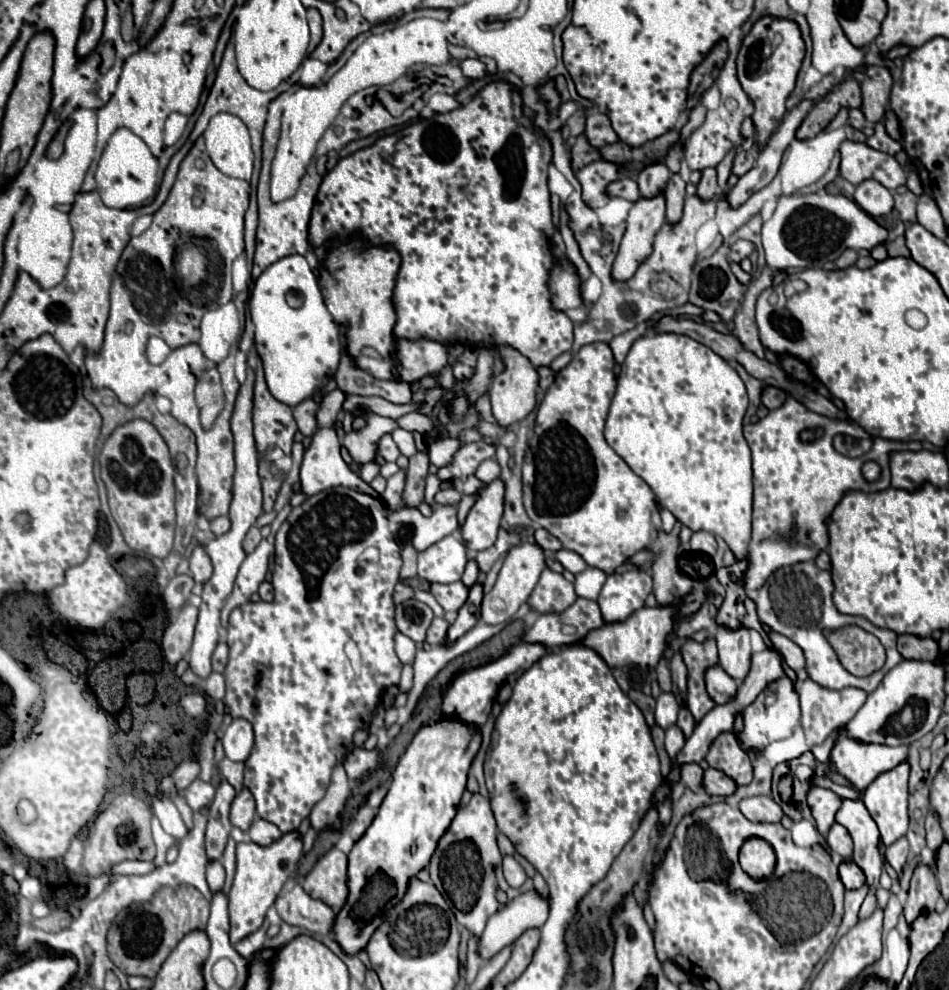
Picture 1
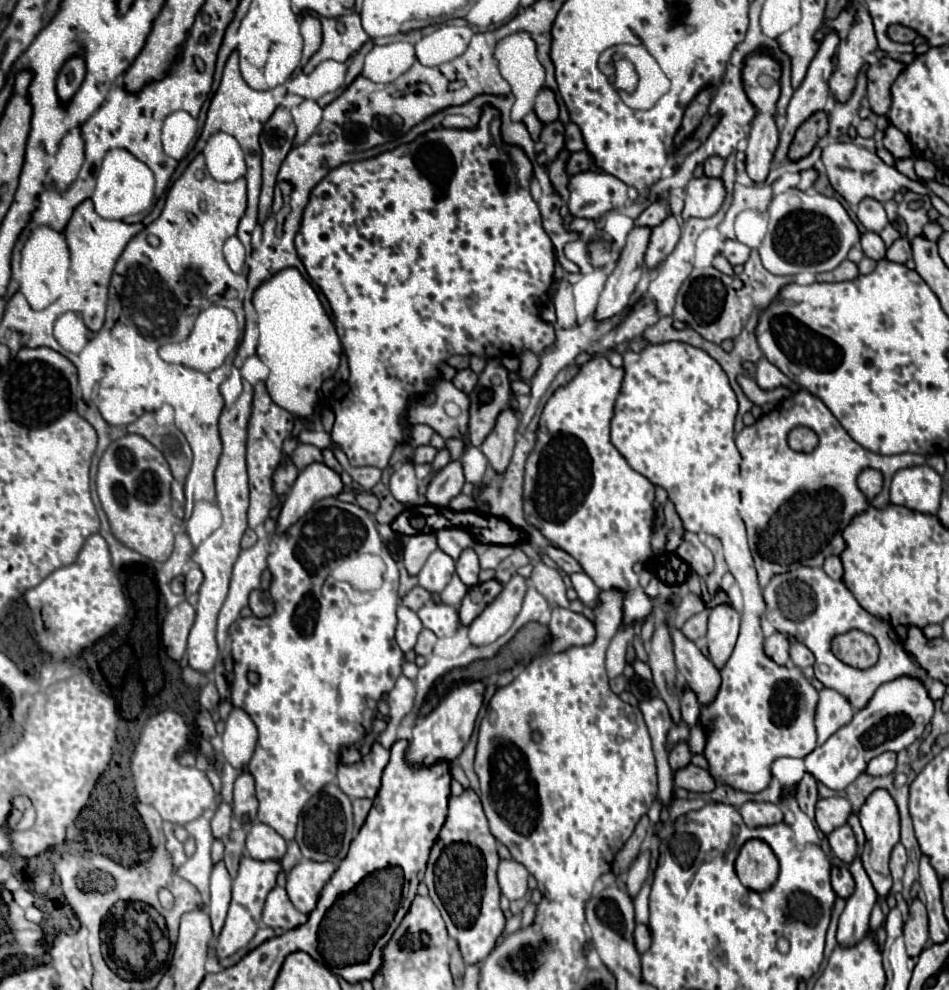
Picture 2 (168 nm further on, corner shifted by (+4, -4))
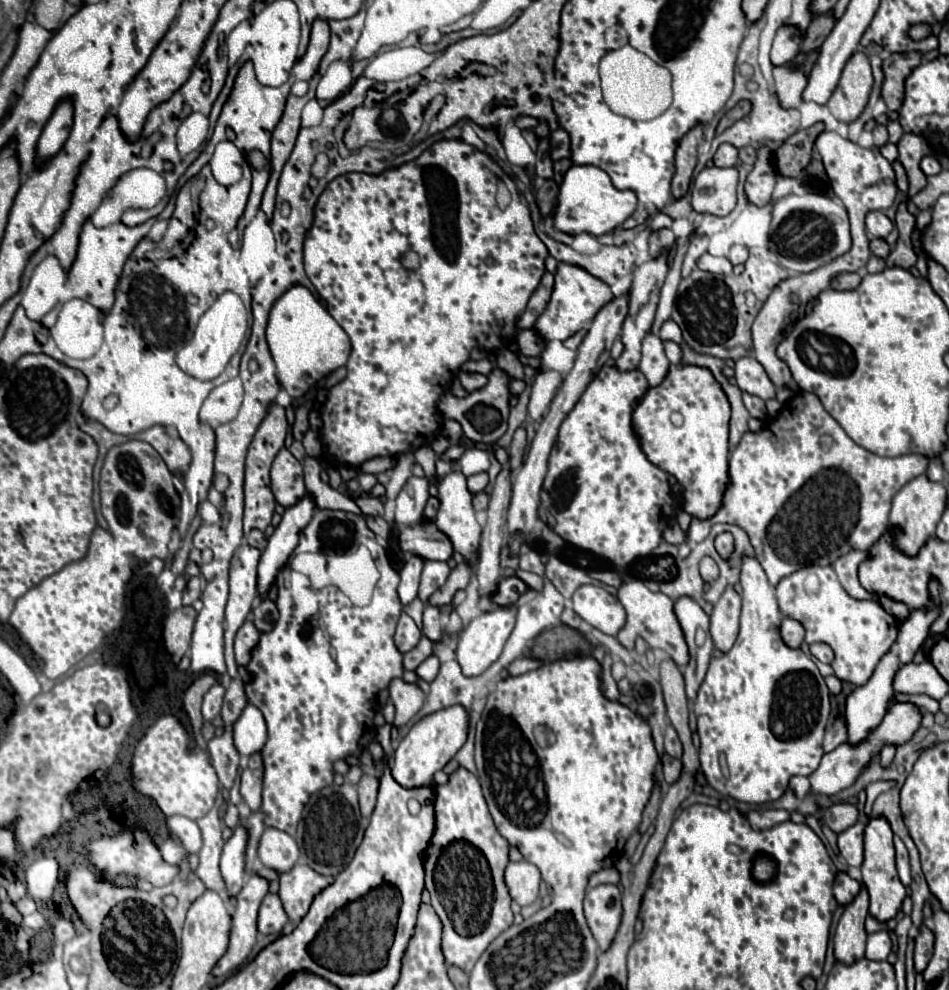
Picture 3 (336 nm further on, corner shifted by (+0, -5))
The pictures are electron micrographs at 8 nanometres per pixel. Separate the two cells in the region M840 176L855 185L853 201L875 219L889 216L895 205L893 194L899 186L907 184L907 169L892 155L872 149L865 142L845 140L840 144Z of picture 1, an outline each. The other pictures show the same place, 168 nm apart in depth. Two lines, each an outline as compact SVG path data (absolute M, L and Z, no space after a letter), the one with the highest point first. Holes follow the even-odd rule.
M845 140L840 144L840 176L853 185L875 179L891 192L907 184L907 169L892 155L872 149L865 142Z
M866 179L859 185L855 185L855 188L853 201L871 217L880 219L892 214L895 205L894 192L886 189L882 183L875 179Z

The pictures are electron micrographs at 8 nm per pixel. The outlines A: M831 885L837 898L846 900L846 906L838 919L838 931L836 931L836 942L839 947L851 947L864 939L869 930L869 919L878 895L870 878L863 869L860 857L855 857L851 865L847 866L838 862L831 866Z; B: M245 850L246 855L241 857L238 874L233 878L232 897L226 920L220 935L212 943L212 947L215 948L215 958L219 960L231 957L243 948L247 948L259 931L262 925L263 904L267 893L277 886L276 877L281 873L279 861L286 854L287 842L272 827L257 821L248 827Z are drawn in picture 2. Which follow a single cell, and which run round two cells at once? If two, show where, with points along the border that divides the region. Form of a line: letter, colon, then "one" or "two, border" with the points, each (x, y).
A: two, border (849, 866), (848, 869), (853, 878), (854, 887), (847, 900)
B: two, border (246, 855), (256, 860), (278, 861)

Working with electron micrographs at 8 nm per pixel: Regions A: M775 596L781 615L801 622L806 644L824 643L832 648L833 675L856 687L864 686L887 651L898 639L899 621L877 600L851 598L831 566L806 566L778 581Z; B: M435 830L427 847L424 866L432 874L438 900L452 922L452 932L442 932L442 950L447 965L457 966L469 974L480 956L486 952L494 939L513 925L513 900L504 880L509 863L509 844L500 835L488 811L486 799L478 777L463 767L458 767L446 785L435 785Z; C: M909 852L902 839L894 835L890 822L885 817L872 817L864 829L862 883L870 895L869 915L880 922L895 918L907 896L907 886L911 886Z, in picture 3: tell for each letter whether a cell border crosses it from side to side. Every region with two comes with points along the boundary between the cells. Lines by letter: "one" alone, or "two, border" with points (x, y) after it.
A: one
B: one
C: two, border (895, 836), (893, 838), (895, 868), (897, 876), (905, 887)

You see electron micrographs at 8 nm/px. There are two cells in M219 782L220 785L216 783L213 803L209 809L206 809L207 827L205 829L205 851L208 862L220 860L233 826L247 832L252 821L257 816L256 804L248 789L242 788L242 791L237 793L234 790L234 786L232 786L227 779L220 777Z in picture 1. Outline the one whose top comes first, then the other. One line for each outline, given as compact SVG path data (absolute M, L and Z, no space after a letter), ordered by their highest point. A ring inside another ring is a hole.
M220 777L219 782L220 785L216 783L213 803L206 809L205 851L208 862L220 860L233 827L229 814L237 792L227 779Z
M242 788L232 801L229 814L230 824L247 832L256 816L256 804L252 794L248 789Z

